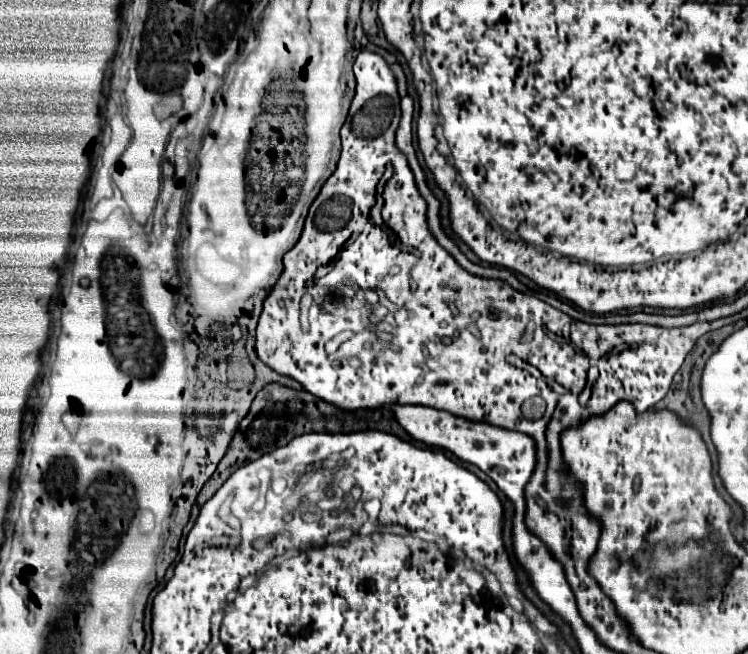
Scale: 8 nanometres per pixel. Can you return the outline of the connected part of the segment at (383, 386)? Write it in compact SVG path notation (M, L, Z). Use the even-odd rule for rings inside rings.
M363 51L355 59L353 73L357 79L355 97L347 115L345 125L341 127L341 141L343 151L341 159L337 163L335 173L325 181L321 193L309 207L309 215L305 219L303 233L295 247L285 253L283 257L283 273L275 287L269 291L263 303L263 313L259 317L257 325L257 355L263 363L273 367L275 371L289 375L297 381L303 381L305 389L313 395L343 407L343 409L361 409L361 407L383 407L387 403L419 403L429 405L435 409L449 411L457 417L475 421L475 423L489 423L499 425L501 429L519 431L537 443L536 466L525 487L525 525L527 529L543 539L549 545L549 551L555 553L555 559L565 567L581 567L581 573L587 573L587 561L597 549L597 525L581 513L581 501L577 501L577 485L569 485L565 477L559 475L561 469L561 449L559 449L559 437L557 433L561 427L575 423L577 419L571 419L571 415L559 415L563 421L547 421L551 419L559 400L557 394L551 387L547 387L544 377L535 378L525 369L519 369L507 361L509 353L515 353L517 357L525 359L527 363L533 361L533 367L541 371L541 375L557 381L563 385L569 393L569 361L585 361L585 367L595 365L599 369L599 375L593 383L591 397L587 399L587 405L583 405L583 413L579 415L591 415L591 413L605 413L613 407L619 399L633 401L637 411L647 411L655 403L659 403L665 393L671 387L673 375L683 365L687 353L693 349L695 341L705 335L707 331L721 329L723 325L731 323L731 317L723 317L711 323L697 323L689 327L677 327L677 329L661 329L651 325L587 325L581 321L571 319L569 315L557 311L555 307L547 305L545 301L517 293L503 281L485 281L481 277L473 277L471 273L465 273L451 257L445 253L437 241L433 241L427 225L425 225L425 201L417 193L413 173L395 149L395 129L399 125L399 95L397 95L397 83L395 77L385 63L383 57ZM387 163L395 167L393 177L387 181L387 187L383 191L383 211L381 217L385 225L395 233L395 249L389 245L389 249L369 249L369 257L389 257L389 261L353 261L353 257L361 257L361 253L353 253L349 249L350 237L353 233L359 233L359 245L383 245L389 243L388 235L370 219L370 209L375 204L375 195L379 179L385 173ZM352 207L352 217L356 225L349 229L349 209ZM317 213L321 213L321 221L329 225L325 233L321 233L321 261L317 261ZM337 335L345 335L339 343L337 351L327 353L325 345L335 339ZM571 343L581 351L571 351ZM539 395L547 401L547 411L543 419L531 421L525 419L521 413L521 405L527 397ZM557 501L569 501L569 509L561 509Z

